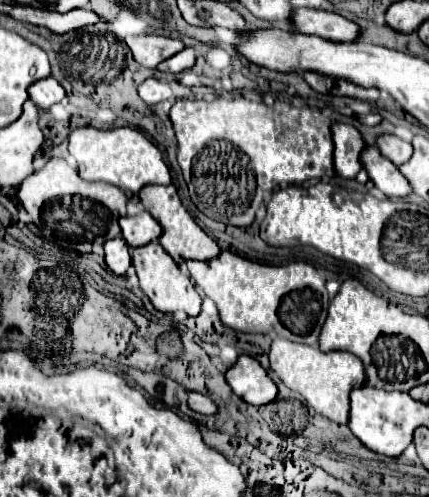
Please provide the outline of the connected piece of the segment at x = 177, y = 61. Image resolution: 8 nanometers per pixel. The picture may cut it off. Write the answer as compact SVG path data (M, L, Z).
M185 48L185 50L181 50L179 54L175 54L173 58L167 58L165 62L161 62L161 64L157 66L157 70L177 74L177 72L183 72L183 70L191 68L193 64L195 64L195 54L193 54L191 48Z

